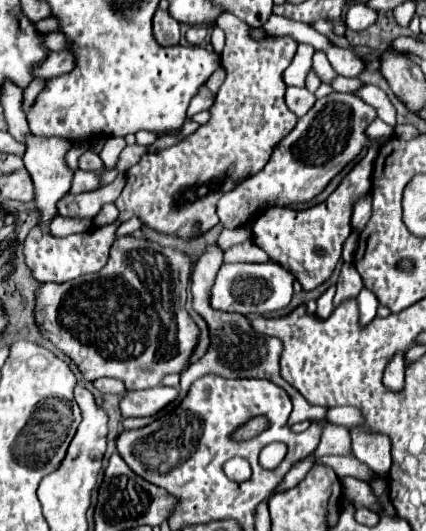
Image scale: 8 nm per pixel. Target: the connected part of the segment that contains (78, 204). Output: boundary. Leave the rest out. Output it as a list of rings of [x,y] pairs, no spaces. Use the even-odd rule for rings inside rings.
[[[118,173],[118,177],[110,183],[104,185],[98,191],[90,191],[90,193],[66,193],[56,209],[60,215],[68,215],[68,217],[86,217],[86,219],[94,219],[94,215],[102,209],[102,205],[106,203],[114,203],[118,199],[118,195],[122,193],[126,185],[126,175]]]

